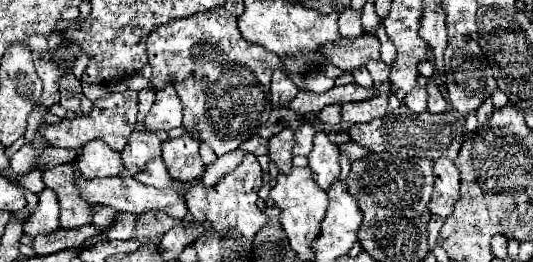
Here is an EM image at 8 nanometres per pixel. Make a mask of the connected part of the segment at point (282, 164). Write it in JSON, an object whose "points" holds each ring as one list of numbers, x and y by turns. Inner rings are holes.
{"points":[[284,129,270,139,268,157,284,173,292,169,292,147,294,147,294,131,292,129]]}

